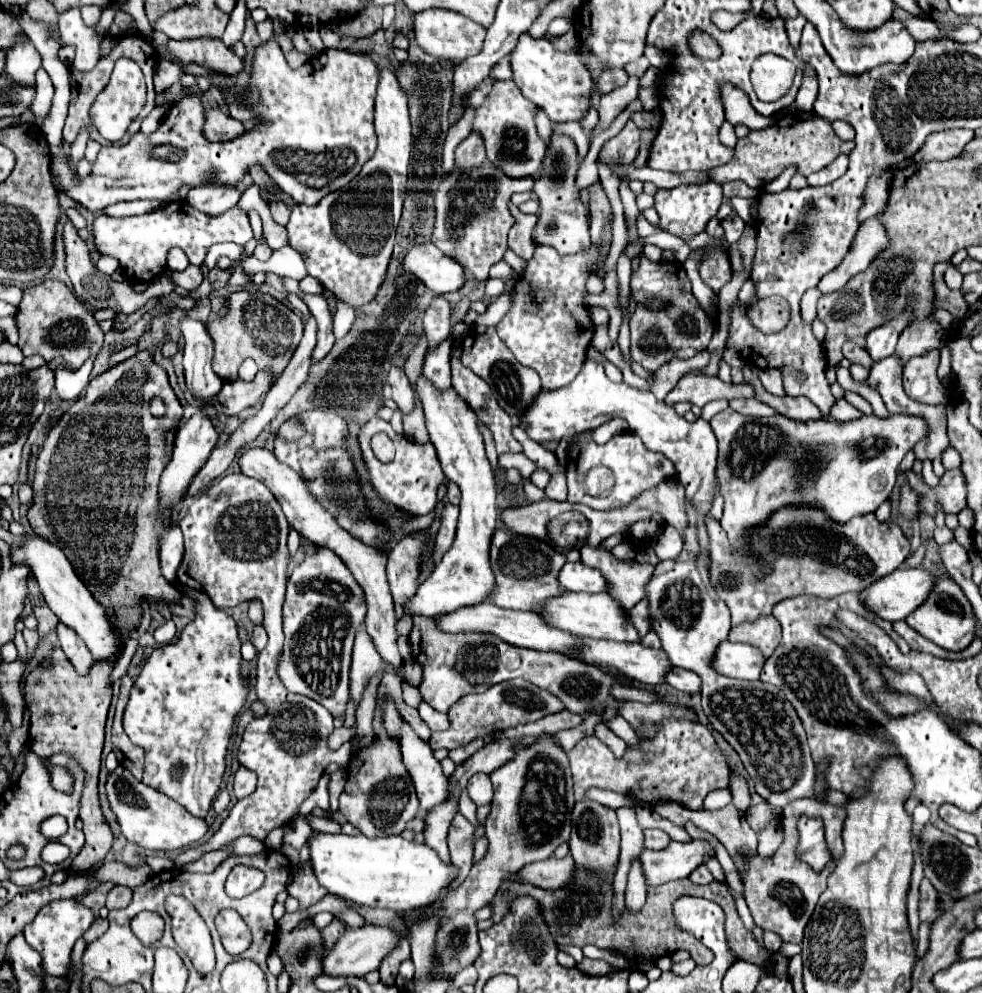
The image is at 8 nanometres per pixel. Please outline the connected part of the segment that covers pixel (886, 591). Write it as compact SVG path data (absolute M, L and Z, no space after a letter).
M898 568L892 574L876 580L866 590L858 592L858 596L866 610L870 610L882 620L896 622L896 620L904 620L912 610L916 610L926 600L926 594L930 592L932 584L934 584L934 574L924 568Z

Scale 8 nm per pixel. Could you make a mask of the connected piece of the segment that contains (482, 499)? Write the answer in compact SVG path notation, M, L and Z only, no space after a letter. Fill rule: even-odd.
M420 376L416 382L416 390L424 406L426 428L430 440L438 450L442 470L446 478L450 482L456 482L462 490L458 530L452 548L446 552L434 572L418 586L416 594L408 598L408 602L402 606L404 616L438 616L452 612L460 606L472 606L482 600L486 602L490 590L494 588L494 574L488 562L488 548L498 520L496 482L490 470L490 462L486 462L482 434L478 434L476 428L476 414L468 406L462 406L458 398L454 398L454 388L438 392L430 386L430 382Z

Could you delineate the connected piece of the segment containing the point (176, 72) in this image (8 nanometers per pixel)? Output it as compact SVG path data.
M158 60L156 70L154 70L154 88L156 88L156 92L160 94L166 88L170 88L172 84L176 84L182 74L184 74L182 68L172 64L170 60Z

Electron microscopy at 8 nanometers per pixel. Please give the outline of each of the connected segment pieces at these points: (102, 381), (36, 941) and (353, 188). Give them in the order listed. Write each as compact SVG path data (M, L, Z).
M148 350L136 352L132 358L90 380L86 392L66 414L62 414L44 442L32 484L34 502L28 510L32 530L54 542L54 546L68 556L80 580L104 606L106 618L114 630L118 630L122 642L126 642L140 626L142 602L154 598L154 602L172 606L184 598L184 594L160 574L158 544L162 532L168 528L170 510L162 510L160 506L158 482L162 470L172 460L178 420L150 414L150 400L158 394L162 400L178 400L166 370L154 362L154 356Z
M56 900L46 904L38 912L38 916L30 924L26 924L24 936L26 936L26 942L42 956L44 972L50 976L62 976L70 966L70 952L74 942L90 928L92 922L94 922L92 910L80 904L78 900Z
M388 66L380 68L374 124L378 148L362 166L360 174L348 186L330 192L314 206L296 204L286 224L288 244L300 252L308 274L332 290L340 302L354 308L370 302L386 276L410 172L412 134L408 100Z

